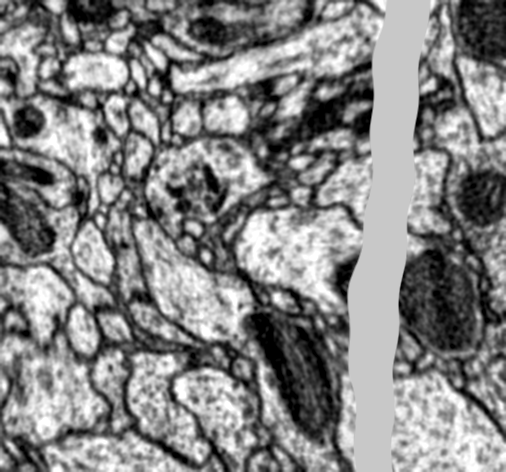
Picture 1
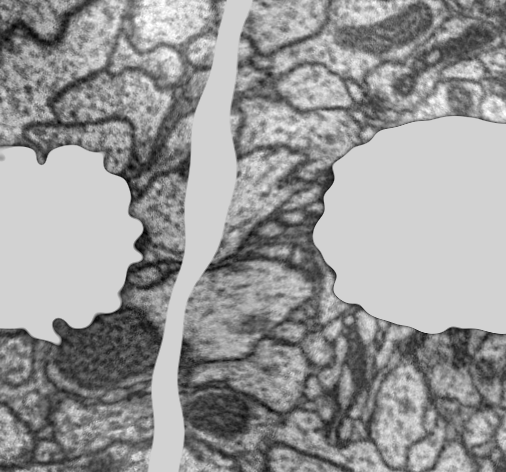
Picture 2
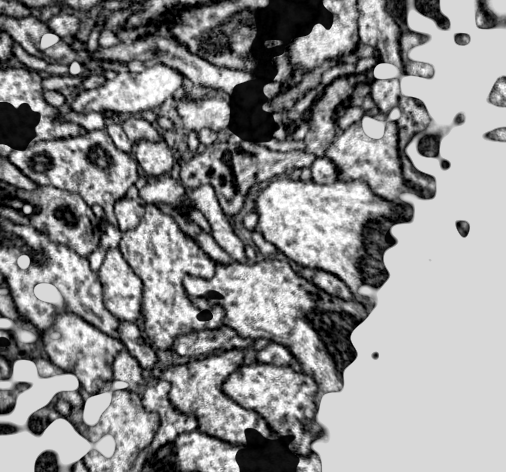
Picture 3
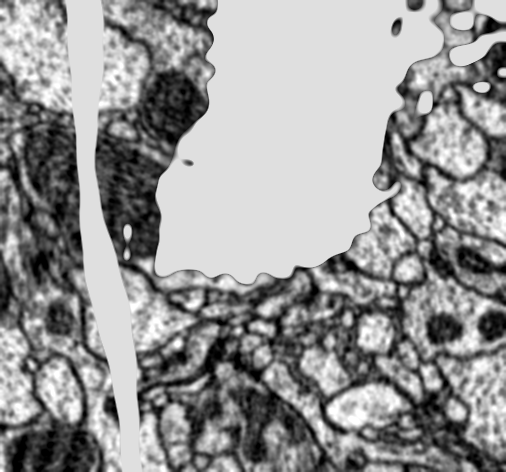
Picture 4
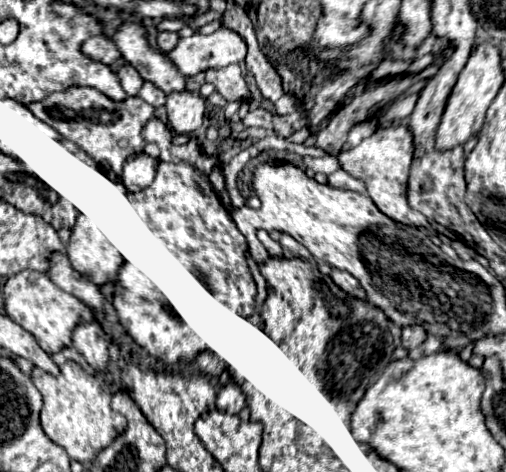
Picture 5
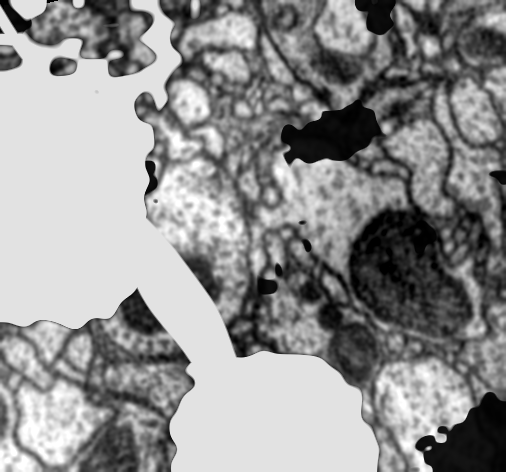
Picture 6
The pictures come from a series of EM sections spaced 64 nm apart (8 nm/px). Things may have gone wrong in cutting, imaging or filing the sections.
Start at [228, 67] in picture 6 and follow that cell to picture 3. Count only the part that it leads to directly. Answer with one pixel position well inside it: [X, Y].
[217, 113]

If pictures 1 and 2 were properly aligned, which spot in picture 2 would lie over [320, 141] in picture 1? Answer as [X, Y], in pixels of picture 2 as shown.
[341, 354]

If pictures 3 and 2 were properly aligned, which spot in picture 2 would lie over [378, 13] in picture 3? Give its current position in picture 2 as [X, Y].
[374, 471]

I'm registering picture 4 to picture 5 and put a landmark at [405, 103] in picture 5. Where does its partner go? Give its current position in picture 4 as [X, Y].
[145, 369]

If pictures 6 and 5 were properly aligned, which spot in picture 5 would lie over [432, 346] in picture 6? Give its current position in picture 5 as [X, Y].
[455, 339]

